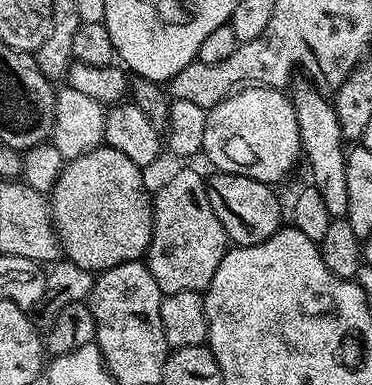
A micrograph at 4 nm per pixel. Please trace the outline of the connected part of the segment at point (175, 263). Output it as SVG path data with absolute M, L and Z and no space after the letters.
M181 169L158 193L152 194L152 199L153 234L147 264L155 283L165 295L183 291L204 294L231 245L219 215L211 211L206 178L193 169Z

